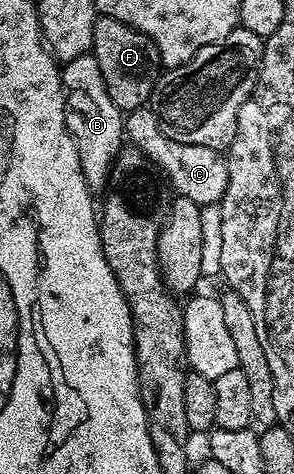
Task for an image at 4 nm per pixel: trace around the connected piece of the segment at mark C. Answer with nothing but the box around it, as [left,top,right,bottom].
[124,106,226,206]

